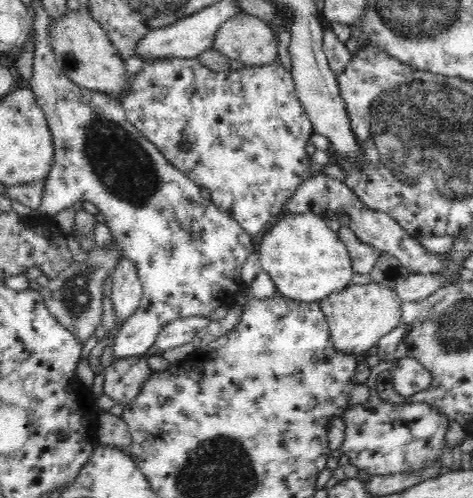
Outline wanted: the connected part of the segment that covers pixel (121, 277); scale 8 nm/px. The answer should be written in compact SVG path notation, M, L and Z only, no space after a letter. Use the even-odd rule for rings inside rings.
M122 257L112 272L113 285L110 297L116 318L123 324L126 324L127 318L136 312L143 295L138 271L134 261Z

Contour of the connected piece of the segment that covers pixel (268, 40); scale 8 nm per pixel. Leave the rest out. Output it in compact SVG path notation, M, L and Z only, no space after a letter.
M238 13L229 18L220 25L213 42L212 49L244 66L266 66L279 61L277 33L270 24L257 16Z

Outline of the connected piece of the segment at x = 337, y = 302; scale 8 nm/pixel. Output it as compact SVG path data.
M372 281L364 285L352 283L319 303L328 322L333 347L355 356L376 346L380 337L392 332L400 322L402 300L395 290L385 284Z

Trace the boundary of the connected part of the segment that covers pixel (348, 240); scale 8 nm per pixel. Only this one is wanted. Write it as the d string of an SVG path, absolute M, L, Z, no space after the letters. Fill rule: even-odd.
M344 225L341 226L337 233L349 250L353 264L353 272L356 274L370 274L376 261L384 252L378 252L371 244L360 240Z

